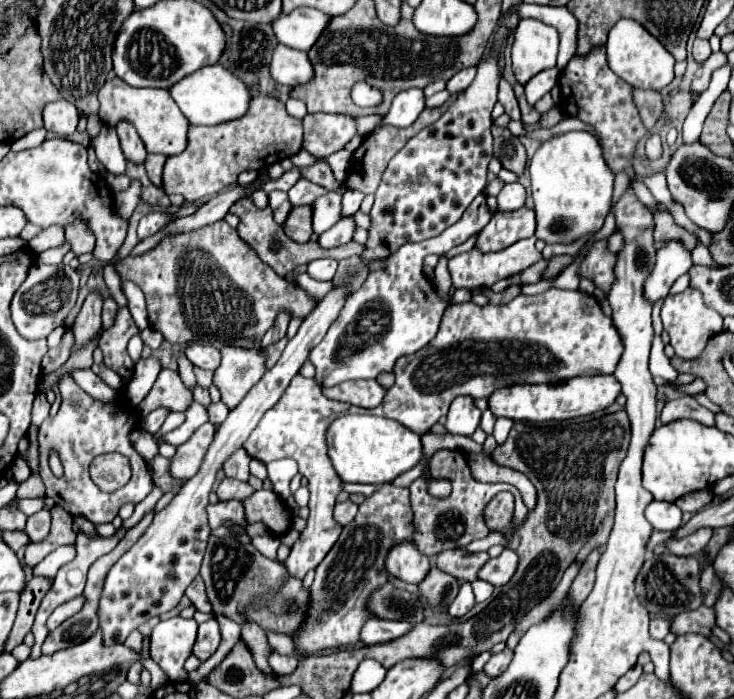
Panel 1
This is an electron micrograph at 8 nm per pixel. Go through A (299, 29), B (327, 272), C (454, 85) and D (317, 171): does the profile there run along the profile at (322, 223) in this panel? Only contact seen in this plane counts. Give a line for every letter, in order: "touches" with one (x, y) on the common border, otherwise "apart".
A: apart
B: apart
C: apart
D: touches (334, 192)

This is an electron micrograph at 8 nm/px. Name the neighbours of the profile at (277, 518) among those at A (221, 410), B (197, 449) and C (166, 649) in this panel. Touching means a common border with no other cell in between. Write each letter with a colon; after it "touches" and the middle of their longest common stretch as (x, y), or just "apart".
A: apart
B: apart
C: apart

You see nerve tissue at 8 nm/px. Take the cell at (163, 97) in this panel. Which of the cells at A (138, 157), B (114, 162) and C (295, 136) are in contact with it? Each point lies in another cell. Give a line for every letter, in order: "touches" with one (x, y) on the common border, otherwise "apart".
A: touches (137, 133)
B: touches (109, 125)
C: touches (185, 145)

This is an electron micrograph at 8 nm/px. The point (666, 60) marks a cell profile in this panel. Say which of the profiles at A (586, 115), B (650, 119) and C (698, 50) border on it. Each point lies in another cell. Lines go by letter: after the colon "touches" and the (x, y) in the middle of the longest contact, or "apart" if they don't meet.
A: touches (613, 70)
B: touches (646, 89)
C: apart

